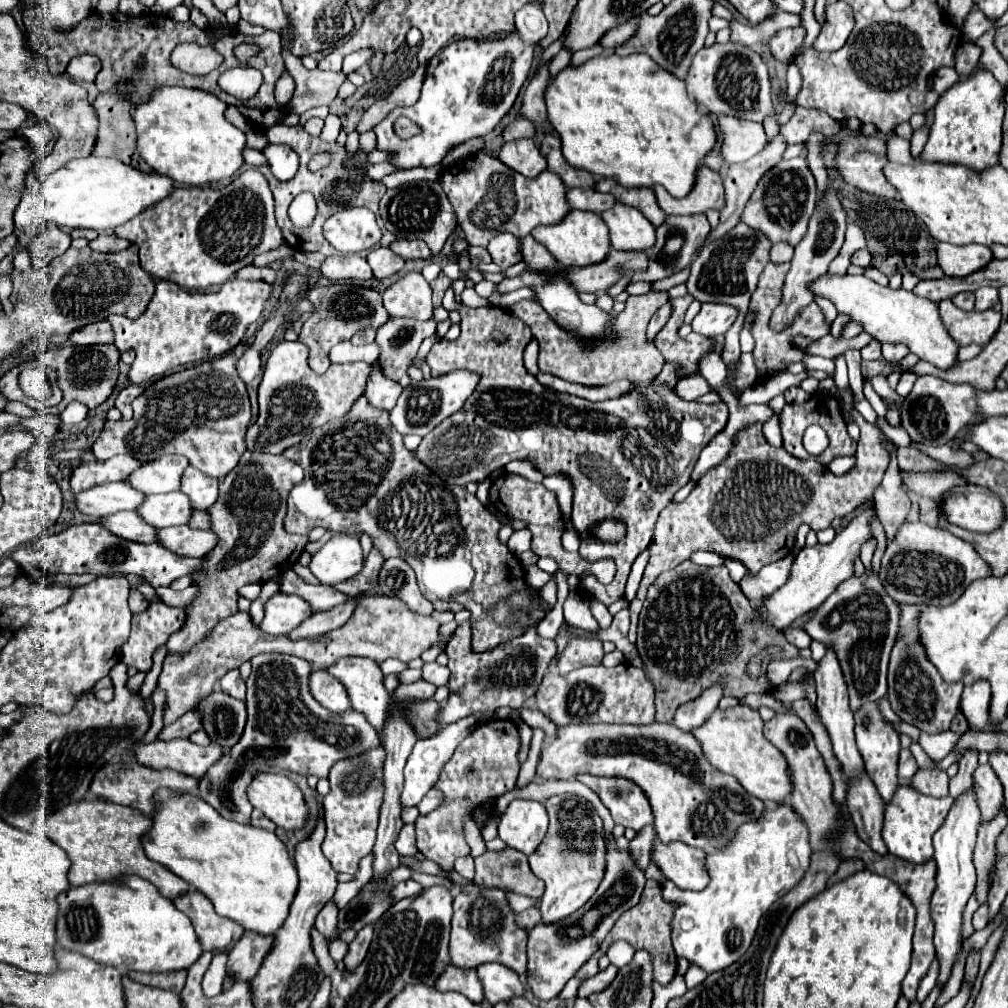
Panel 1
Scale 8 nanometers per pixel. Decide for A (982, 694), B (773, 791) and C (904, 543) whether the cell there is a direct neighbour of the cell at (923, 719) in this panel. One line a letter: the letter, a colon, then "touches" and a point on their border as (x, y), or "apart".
A: touches (960, 694)
B: apart
C: touches (910, 603)

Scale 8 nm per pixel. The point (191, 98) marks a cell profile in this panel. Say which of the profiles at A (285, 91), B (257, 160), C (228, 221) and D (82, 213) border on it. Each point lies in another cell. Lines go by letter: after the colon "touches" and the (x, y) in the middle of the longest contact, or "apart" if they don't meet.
A: apart
B: touches (243, 155)
C: touches (191, 186)
D: touches (166, 175)

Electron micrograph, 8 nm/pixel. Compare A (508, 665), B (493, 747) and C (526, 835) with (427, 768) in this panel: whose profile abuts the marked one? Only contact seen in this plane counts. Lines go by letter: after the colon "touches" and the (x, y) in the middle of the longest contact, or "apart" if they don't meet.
A: touches (463, 717)
B: touches (468, 733)
C: apart

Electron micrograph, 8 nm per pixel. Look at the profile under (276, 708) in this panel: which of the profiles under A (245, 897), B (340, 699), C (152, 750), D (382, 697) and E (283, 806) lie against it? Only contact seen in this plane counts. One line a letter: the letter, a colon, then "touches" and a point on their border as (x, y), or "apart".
A: touches (219, 812)
B: touches (315, 698)
C: touches (213, 765)
D: touches (368, 722)
E: touches (254, 778)

